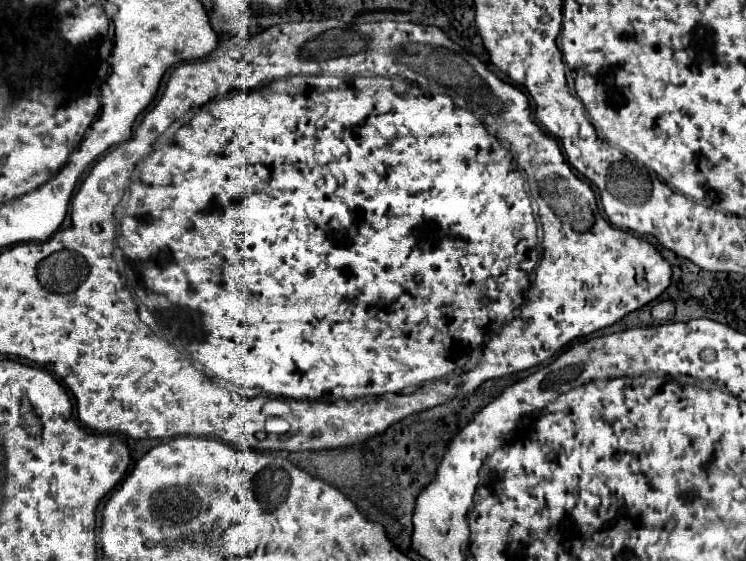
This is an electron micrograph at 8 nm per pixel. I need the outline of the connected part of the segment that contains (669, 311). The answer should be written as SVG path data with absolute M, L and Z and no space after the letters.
M657 302L651 308L651 316L655 318L655 322L667 322L667 320L671 320L675 316L673 302Z

